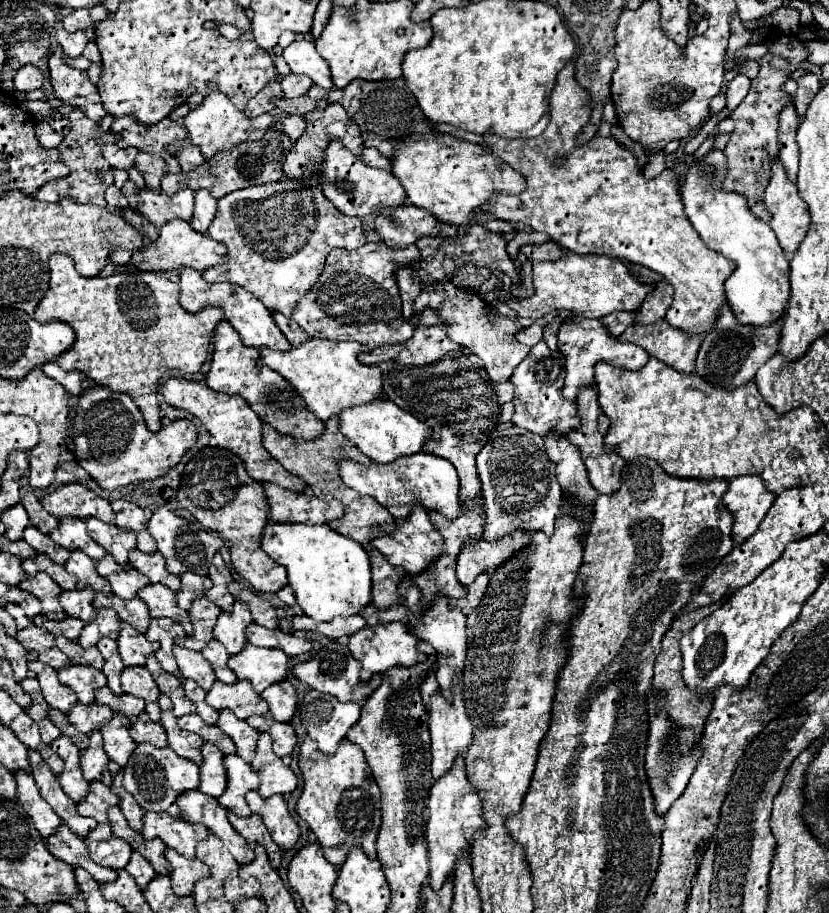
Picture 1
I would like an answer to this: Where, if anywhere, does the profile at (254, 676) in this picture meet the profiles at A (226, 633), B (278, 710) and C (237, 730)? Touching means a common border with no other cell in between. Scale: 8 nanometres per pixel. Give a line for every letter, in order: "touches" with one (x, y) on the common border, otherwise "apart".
A: touches (239, 651)
B: touches (272, 684)
C: apart

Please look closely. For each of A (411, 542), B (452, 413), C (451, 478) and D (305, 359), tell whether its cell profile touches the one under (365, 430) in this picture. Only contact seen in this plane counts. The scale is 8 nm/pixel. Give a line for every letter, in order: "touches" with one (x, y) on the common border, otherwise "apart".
A: apart
B: touches (414, 417)
C: touches (396, 459)
D: touches (360, 404)

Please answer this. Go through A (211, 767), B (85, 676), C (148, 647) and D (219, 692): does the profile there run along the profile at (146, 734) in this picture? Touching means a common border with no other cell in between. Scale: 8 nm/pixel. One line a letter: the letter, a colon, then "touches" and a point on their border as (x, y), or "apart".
A: apart
B: apart
C: apart
D: apart

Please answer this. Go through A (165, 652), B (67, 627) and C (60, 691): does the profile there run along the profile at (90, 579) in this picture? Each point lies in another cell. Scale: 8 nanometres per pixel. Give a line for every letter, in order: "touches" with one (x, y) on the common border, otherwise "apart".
A: apart
B: apart
C: apart

